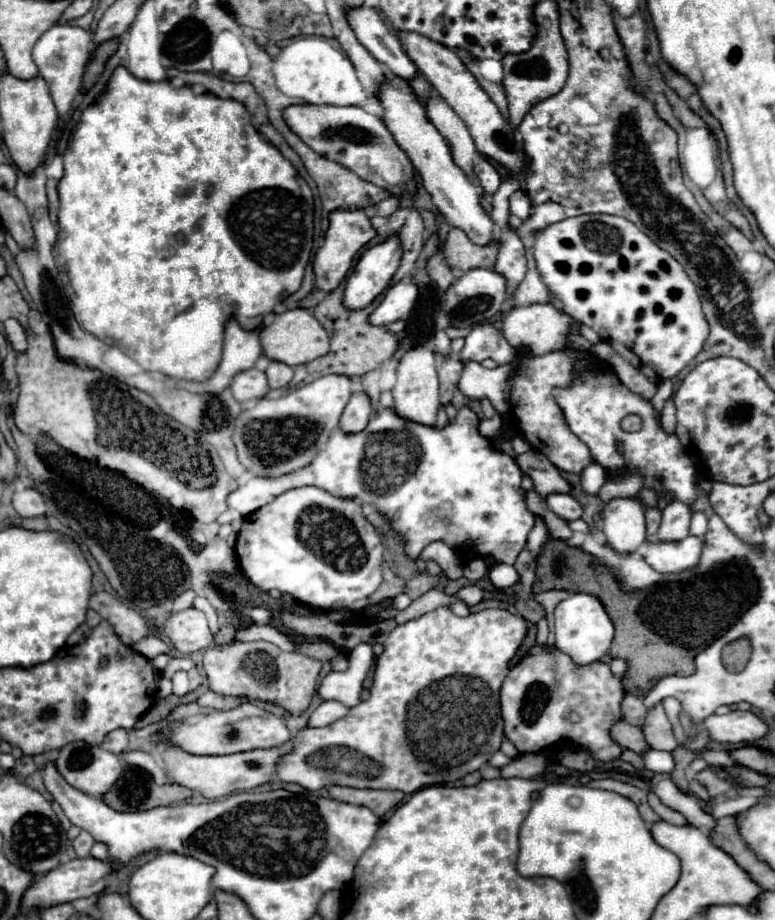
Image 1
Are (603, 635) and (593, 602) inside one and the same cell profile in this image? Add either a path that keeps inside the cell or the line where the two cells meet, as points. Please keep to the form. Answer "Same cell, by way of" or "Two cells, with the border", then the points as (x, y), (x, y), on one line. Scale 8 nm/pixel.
Same cell, by way of (585, 614)

